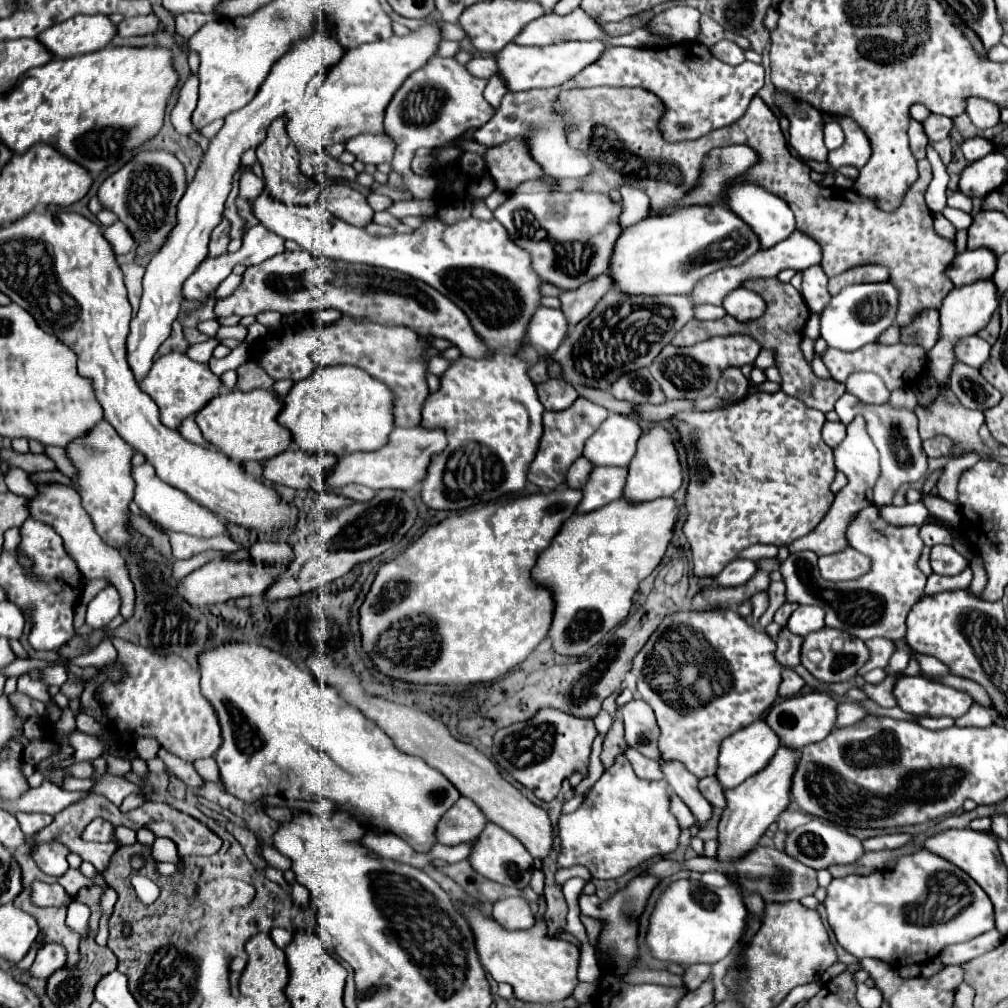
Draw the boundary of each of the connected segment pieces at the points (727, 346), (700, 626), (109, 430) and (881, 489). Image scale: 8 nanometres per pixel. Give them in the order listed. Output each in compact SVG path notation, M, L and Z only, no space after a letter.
M726 335L726 337L712 337L704 343L696 343L692 347L674 347L668 345L662 349L660 357L650 367L652 377L660 383L666 399L702 399L710 397L716 391L716 383L724 369L728 367L754 367L754 361L760 353L760 345L756 339L748 335Z
M678 611L668 615L636 655L632 667L632 673L638 677L636 693L652 707L660 727L660 757L682 763L698 779L716 775L720 743L736 729L764 717L778 697L782 667L774 653L776 641L762 629L754 629L736 611Z
M100 421L92 433L88 433L88 439L74 441L72 447L66 449L68 457L78 467L78 477L74 483L78 485L78 493L82 497L82 505L92 517L98 535L112 547L124 547L130 541L130 535L126 531L128 525L128 503L134 497L134 481L132 481L132 455L134 449L120 439L120 435L114 431L112 425L106 421Z
M888 401L880 405L866 405L864 415L868 433L880 454L880 475L873 489L873 505L880 507L892 504L892 495L902 483L914 483L928 475L926 453L918 437L918 419L912 409L892 407Z

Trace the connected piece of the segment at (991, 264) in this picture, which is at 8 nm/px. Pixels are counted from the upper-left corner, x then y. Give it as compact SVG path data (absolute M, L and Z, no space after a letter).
M972 249L958 253L952 265L948 267L948 277L956 287L970 285L982 279L990 279L996 271L998 257L990 249Z

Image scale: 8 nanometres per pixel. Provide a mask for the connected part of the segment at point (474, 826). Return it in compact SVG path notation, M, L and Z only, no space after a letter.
M460 797L440 819L440 825L436 829L438 843L458 845L464 841L472 841L484 831L486 823L488 819L476 803L468 797Z

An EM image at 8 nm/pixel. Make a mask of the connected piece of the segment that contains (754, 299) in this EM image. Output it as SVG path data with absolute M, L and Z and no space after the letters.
M738 287L732 293L728 293L722 305L727 314L739 320L740 323L754 321L762 317L766 311L764 299L746 287Z

